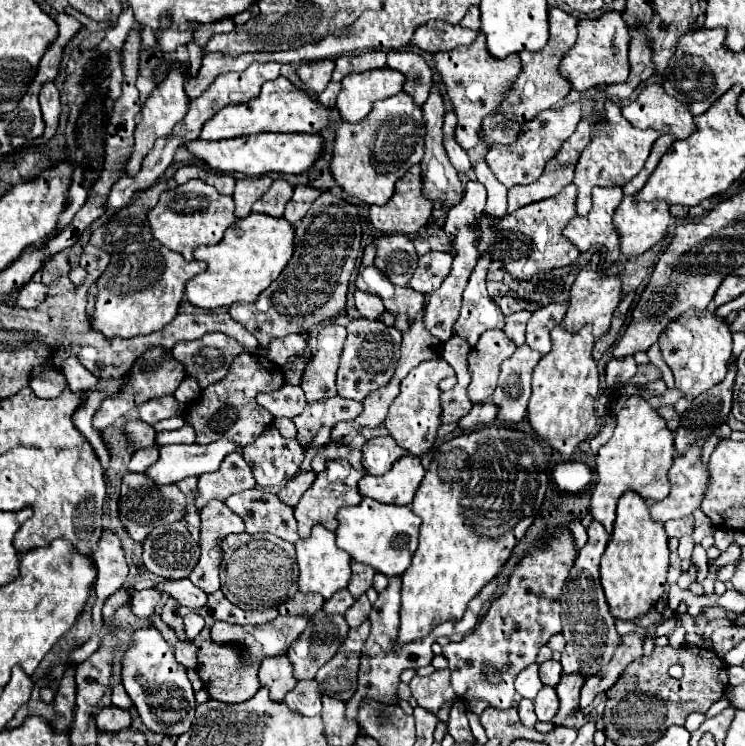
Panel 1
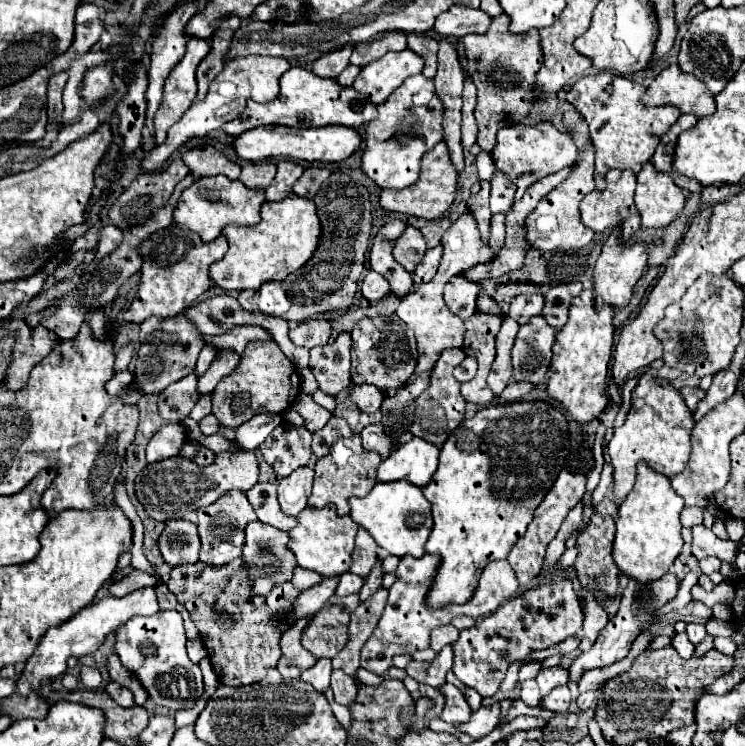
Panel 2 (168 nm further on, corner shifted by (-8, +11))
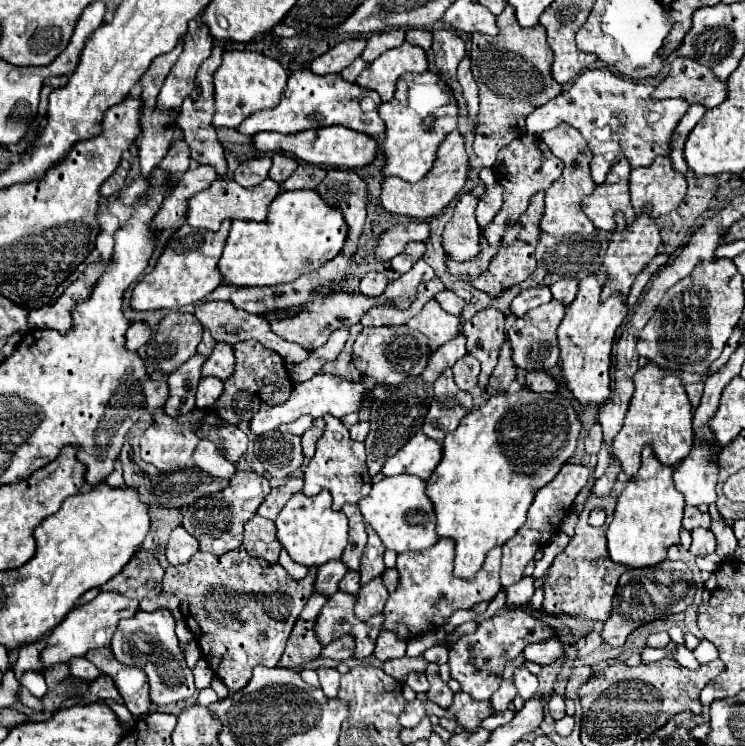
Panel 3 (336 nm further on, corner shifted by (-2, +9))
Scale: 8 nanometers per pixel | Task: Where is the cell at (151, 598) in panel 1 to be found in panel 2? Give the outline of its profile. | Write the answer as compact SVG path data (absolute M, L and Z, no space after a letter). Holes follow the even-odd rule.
M141 588L137 592L131 592L123 598L103 598L101 602L77 612L77 616L73 616L73 620L67 620L65 624L57 626L57 628L49 628L49 632L41 638L41 644L37 644L37 652L33 652L33 656L25 662L23 674L17 680L17 688L15 692L21 696L27 696L29 692L39 690L39 684L43 678L55 678L61 676L67 670L67 658L75 656L85 656L85 654L93 654L105 640L105 636L109 632L115 632L121 624L125 624L125 620L133 618L133 616L153 616L159 610L157 606L157 594L155 588Z

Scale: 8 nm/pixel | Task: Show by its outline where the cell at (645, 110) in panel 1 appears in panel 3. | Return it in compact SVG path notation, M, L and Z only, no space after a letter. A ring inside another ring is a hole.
M677 56L669 76L655 88L653 98L683 98L689 104L715 108L727 98L727 82L719 82L719 78L715 78L715 74L711 74L701 62Z

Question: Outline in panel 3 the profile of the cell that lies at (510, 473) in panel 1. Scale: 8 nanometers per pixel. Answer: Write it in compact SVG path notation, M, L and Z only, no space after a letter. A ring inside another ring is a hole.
M521 388L519 392L501 392L487 400L485 406L473 408L443 442L443 458L431 478L427 480L427 496L437 512L439 538L455 540L455 576L473 578L483 566L487 552L493 546L503 546L515 530L523 526L527 510L535 498L535 492L549 484L571 458L581 432L577 412L563 392L531 392Z

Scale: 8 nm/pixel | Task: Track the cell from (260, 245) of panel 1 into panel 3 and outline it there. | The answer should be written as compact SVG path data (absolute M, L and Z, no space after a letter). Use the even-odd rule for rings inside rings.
M317 190L281 192L269 206L269 218L265 222L233 220L223 256L219 260L219 268L221 268L223 280L235 286L273 286L273 284L293 282L301 274L313 272L321 268L325 262L329 262L331 258L335 258L335 254L343 250L345 240L347 240L347 222L341 210L325 204Z

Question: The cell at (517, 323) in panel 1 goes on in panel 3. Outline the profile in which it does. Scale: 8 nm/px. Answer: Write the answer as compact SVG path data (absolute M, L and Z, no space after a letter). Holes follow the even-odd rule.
M547 286L521 290L521 292L513 298L513 302L511 302L511 312L513 312L515 316L523 316L523 314L527 314L529 310L533 310L533 308L537 308L537 306L549 302L551 298L553 298L553 296L551 296L551 290L549 290Z

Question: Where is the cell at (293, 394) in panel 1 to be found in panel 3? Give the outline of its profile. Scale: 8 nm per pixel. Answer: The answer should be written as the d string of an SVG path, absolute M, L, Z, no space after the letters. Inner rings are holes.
M331 414L325 416L323 436L319 438L317 452L305 470L303 494L315 496L321 492L321 488L327 488L331 492L333 510L341 510L345 502L357 504L371 490L371 478L367 474L367 464L365 464L365 444L351 440L349 430L343 426L343 422Z

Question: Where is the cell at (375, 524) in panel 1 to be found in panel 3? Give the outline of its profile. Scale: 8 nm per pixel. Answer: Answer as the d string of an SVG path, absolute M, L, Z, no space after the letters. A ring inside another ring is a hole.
M413 474L381 476L375 480L369 496L359 502L365 522L377 530L385 548L395 552L419 552L437 544L439 536L435 534L435 510L425 494L425 486L425 480L419 480Z

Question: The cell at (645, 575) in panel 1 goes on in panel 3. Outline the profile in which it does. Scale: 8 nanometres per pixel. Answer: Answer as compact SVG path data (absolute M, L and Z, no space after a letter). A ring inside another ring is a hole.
M649 446L643 448L639 472L627 482L619 496L615 518L607 528L609 554L613 562L629 568L655 566L667 558L667 548L679 544L679 530L683 518L685 500L673 484L673 468L663 466Z

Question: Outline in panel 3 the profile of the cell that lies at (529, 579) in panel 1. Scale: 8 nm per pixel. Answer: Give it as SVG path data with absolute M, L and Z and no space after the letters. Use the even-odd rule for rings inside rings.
M507 608L489 620L483 620L471 636L463 636L449 650L451 678L461 684L461 690L475 700L489 700L495 690L499 690L503 680L503 662L517 658L523 648L531 642L545 642L555 638L555 632L525 614L521 608ZM471 642L471 644L469 644Z

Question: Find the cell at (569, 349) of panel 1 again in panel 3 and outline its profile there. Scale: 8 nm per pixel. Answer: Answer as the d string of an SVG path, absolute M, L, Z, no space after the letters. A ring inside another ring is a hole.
M595 272L579 282L577 298L571 302L571 306L567 306L567 314L561 320L557 330L565 384L581 404L601 406L609 398L611 348L613 348L617 328L621 326L621 322L625 320L629 312L629 306L621 294L613 294L605 302L599 300L605 280L607 280L607 274Z

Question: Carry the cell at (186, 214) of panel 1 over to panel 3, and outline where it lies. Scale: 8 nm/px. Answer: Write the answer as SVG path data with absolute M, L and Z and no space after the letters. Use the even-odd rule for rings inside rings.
M219 178L217 182L211 184L209 190L203 190L199 192L197 196L193 196L189 200L189 212L187 212L187 224L195 226L195 228L209 228L209 230L219 230L221 222L223 220L235 220L235 218L241 218L241 220L255 220L255 222L263 222L267 218L267 210L269 210L269 204L273 202L273 198L281 192L281 186L267 178L265 182L261 182L259 186L255 188L243 188L239 186L235 180L223 180Z

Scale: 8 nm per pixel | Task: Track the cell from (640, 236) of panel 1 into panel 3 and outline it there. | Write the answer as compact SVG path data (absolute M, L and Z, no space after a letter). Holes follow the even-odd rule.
M667 156L655 158L647 168L631 170L631 204L637 214L645 204L651 204L651 216L663 216L677 208L687 192L687 178L671 166Z

